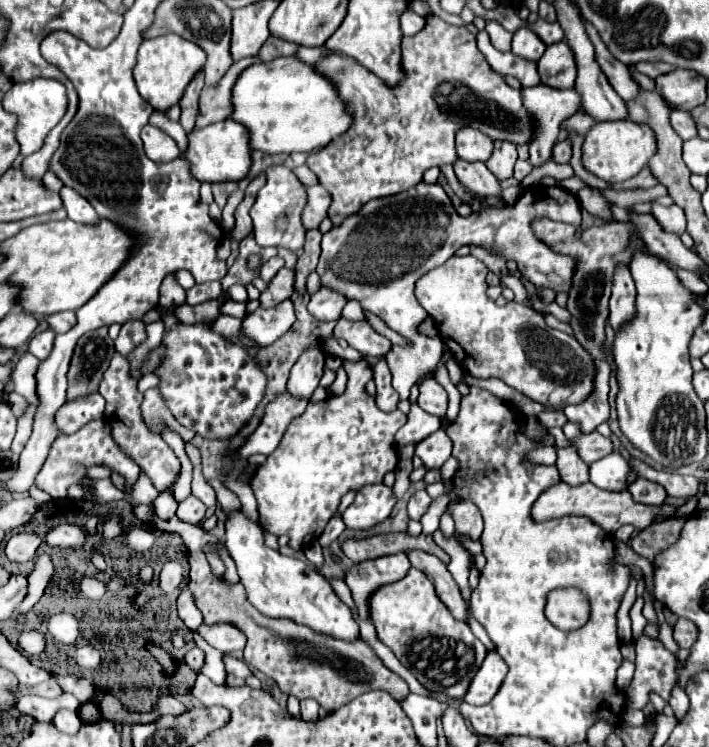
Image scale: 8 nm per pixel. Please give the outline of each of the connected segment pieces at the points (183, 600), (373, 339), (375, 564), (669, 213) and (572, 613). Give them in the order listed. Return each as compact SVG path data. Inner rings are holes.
M183 590L177 598L177 610L179 610L179 618L185 622L185 626L189 630L197 630L203 624L203 616L199 612L199 608L195 606L189 590Z
M341 316L335 326L335 338L345 338L347 344L363 356L383 358L391 350L391 342L379 332L375 332L365 320L351 322Z
M399 552L383 558L365 560L345 570L345 584L349 586L353 600L359 608L359 616L363 620L369 620L369 594L373 594L379 586L387 582L397 582L407 574L409 568L411 564L407 556Z
M649 200L649 202L651 202L651 214L653 214L653 218L661 224L661 228L665 232L673 232L677 236L681 236L685 232L685 214L683 214L683 210L677 204L661 206L655 200Z
M557 588L547 596L547 620L563 632L579 630L589 620L589 600L579 588Z

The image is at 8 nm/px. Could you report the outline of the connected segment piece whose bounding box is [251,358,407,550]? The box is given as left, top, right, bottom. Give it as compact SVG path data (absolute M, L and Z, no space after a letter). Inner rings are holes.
M365 358L357 362L342 359L342 365L349 376L345 394L309 404L307 410L289 424L277 450L267 456L265 464L259 466L251 478L259 524L269 534L287 534L293 550L303 550L319 538L329 518L337 512L343 494L361 490L371 482L383 482L383 476L395 470L399 462L393 438L407 422L407 416L401 410L389 414L381 412L375 400L367 396L365 384L373 372Z

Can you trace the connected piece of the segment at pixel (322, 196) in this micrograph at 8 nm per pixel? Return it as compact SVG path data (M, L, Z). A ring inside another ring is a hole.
M311 186L307 188L309 194L309 202L303 210L303 224L305 228L319 228L321 220L327 218L327 210L329 210L329 192L323 186Z

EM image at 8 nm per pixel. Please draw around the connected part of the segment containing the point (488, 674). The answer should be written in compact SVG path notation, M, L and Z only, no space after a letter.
M495 650L489 652L483 666L477 672L477 676L469 684L469 690L465 694L465 702L475 704L475 706L489 704L491 698L497 694L499 686L503 684L505 676L507 676L505 660Z

